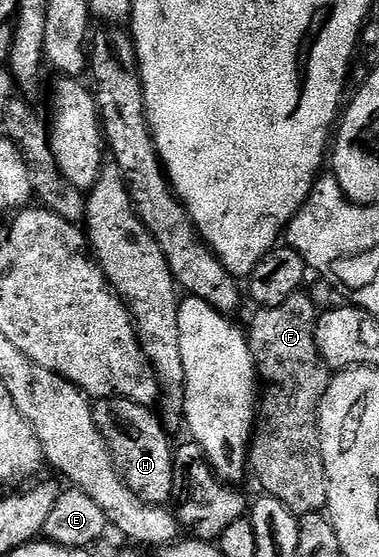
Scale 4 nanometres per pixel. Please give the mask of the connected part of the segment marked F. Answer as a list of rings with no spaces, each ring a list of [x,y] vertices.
[[[298,292],[286,300],[286,304],[278,304],[278,308],[266,308],[265,310],[257,309],[256,315],[252,318],[252,323],[246,326],[246,337],[248,347],[252,353],[252,358],[256,362],[256,373],[259,381],[262,383],[262,393],[258,398],[258,417],[252,436],[250,447],[250,474],[256,477],[256,482],[261,486],[263,493],[269,498],[280,500],[290,508],[290,512],[297,516],[305,514],[318,514],[327,507],[328,504],[328,481],[326,480],[326,464],[322,460],[322,444],[320,443],[320,405],[324,399],[328,386],[332,383],[334,374],[326,364],[326,360],[320,354],[320,349],[316,343],[316,319],[318,317],[317,308],[311,302],[309,295],[304,292]]]

